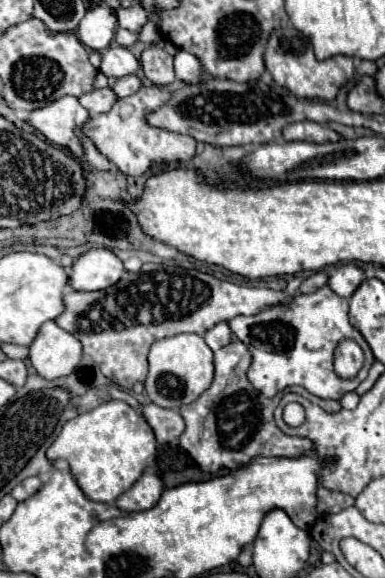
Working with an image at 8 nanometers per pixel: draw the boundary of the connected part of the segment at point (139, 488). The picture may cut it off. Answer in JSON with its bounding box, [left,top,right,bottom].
[116,473,164,511]

